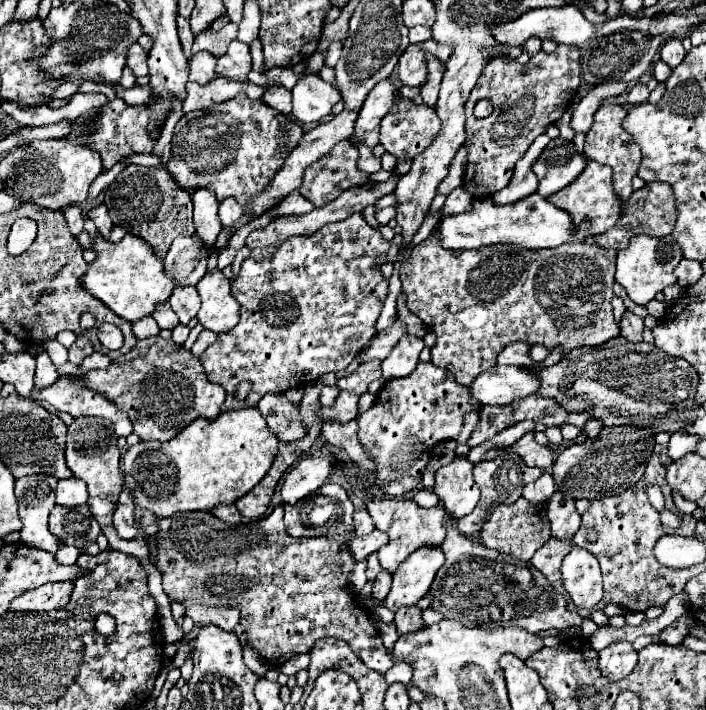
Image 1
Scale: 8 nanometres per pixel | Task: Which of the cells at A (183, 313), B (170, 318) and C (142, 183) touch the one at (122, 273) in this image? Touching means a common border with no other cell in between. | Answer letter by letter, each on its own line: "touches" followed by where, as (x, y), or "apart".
A: touches (171, 293)
B: touches (157, 306)
C: touches (147, 243)

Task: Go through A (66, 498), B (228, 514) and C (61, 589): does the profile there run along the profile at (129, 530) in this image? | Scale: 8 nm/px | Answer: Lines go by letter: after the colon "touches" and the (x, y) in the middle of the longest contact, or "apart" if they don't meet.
A: apart
B: apart
C: apart

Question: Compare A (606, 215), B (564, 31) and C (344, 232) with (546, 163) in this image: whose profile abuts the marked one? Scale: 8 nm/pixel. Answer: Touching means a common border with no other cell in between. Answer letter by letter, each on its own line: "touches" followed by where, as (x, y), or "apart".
A: touches (571, 182)
B: apart
C: apart

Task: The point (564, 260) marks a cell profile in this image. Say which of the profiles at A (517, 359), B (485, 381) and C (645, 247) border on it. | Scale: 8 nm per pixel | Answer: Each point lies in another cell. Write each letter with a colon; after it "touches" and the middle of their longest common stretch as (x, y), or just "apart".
A: touches (509, 344)
B: touches (480, 373)
C: touches (615, 266)

